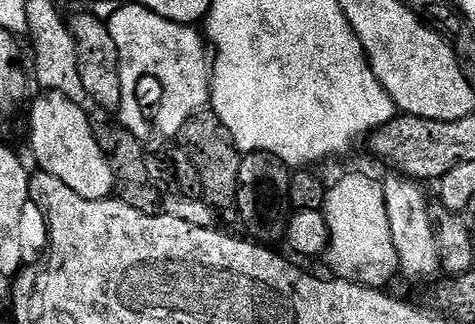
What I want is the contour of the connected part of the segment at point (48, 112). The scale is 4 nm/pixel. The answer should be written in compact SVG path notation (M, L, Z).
M59 92L42 93L43 97L31 108L31 148L35 151L35 160L48 172L51 180L60 180L64 188L81 194L81 198L106 200L115 192L115 179L107 155L101 150L97 138L91 129L91 117L82 103L70 100Z

